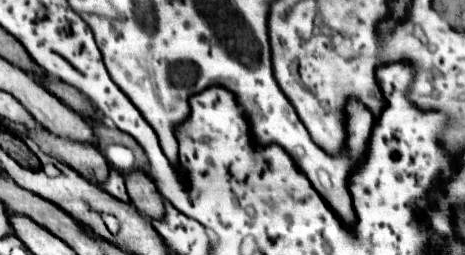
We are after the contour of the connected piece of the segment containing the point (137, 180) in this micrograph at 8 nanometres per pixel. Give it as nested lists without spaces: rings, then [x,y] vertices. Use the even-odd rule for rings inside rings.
[[[132,170],[124,174],[128,196],[132,204],[150,218],[162,218],[164,216],[164,198],[156,190],[154,180],[144,170]]]

